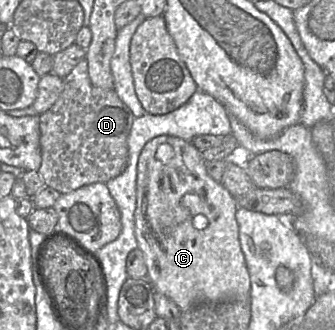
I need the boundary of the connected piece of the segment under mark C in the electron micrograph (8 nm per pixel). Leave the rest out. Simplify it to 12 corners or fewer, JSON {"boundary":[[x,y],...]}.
{"boundary":[[192,141],[138,160],[135,236],[181,311],[250,300],[234,196]]}

